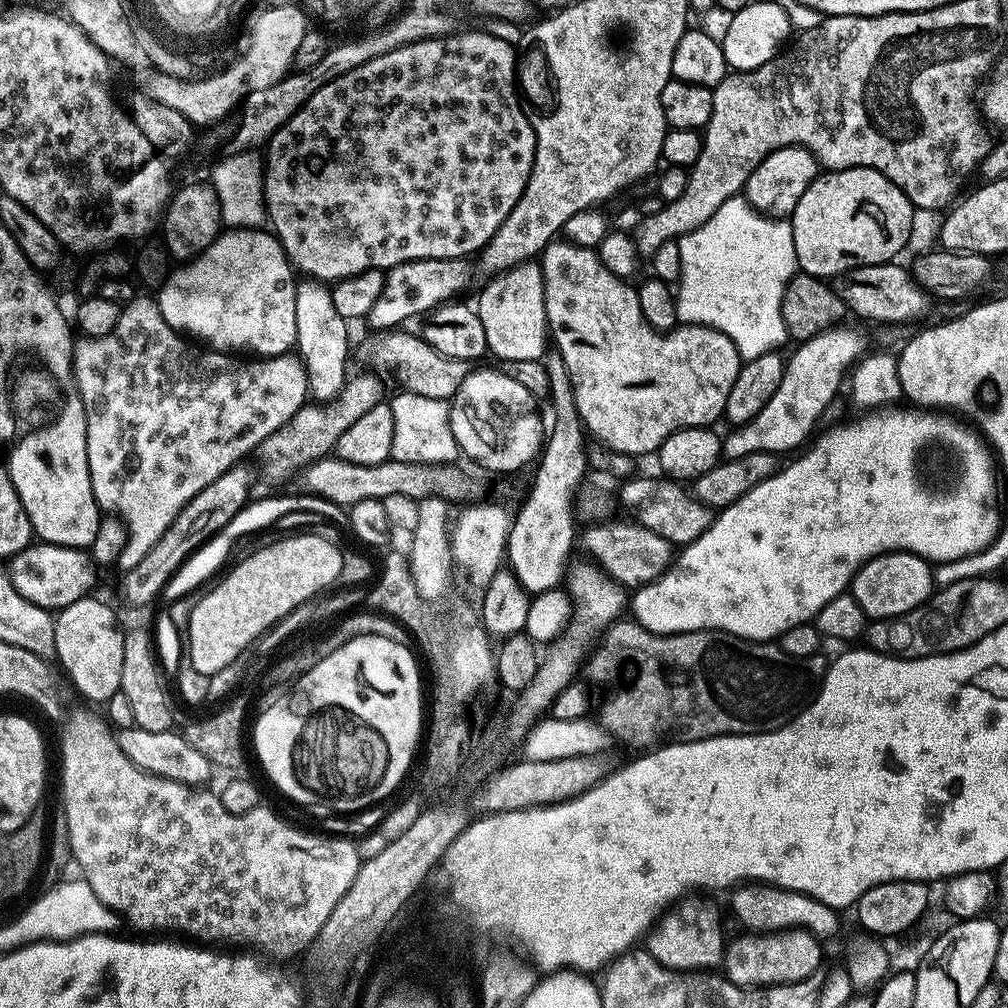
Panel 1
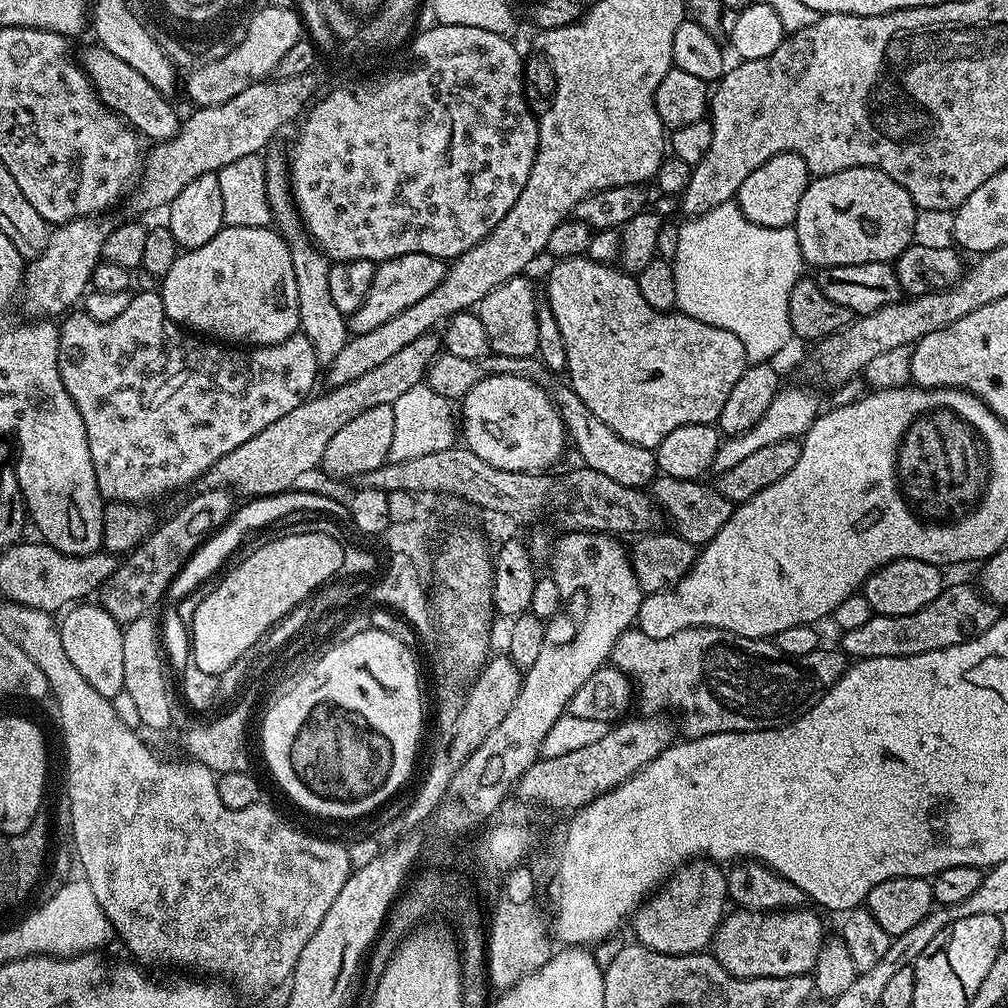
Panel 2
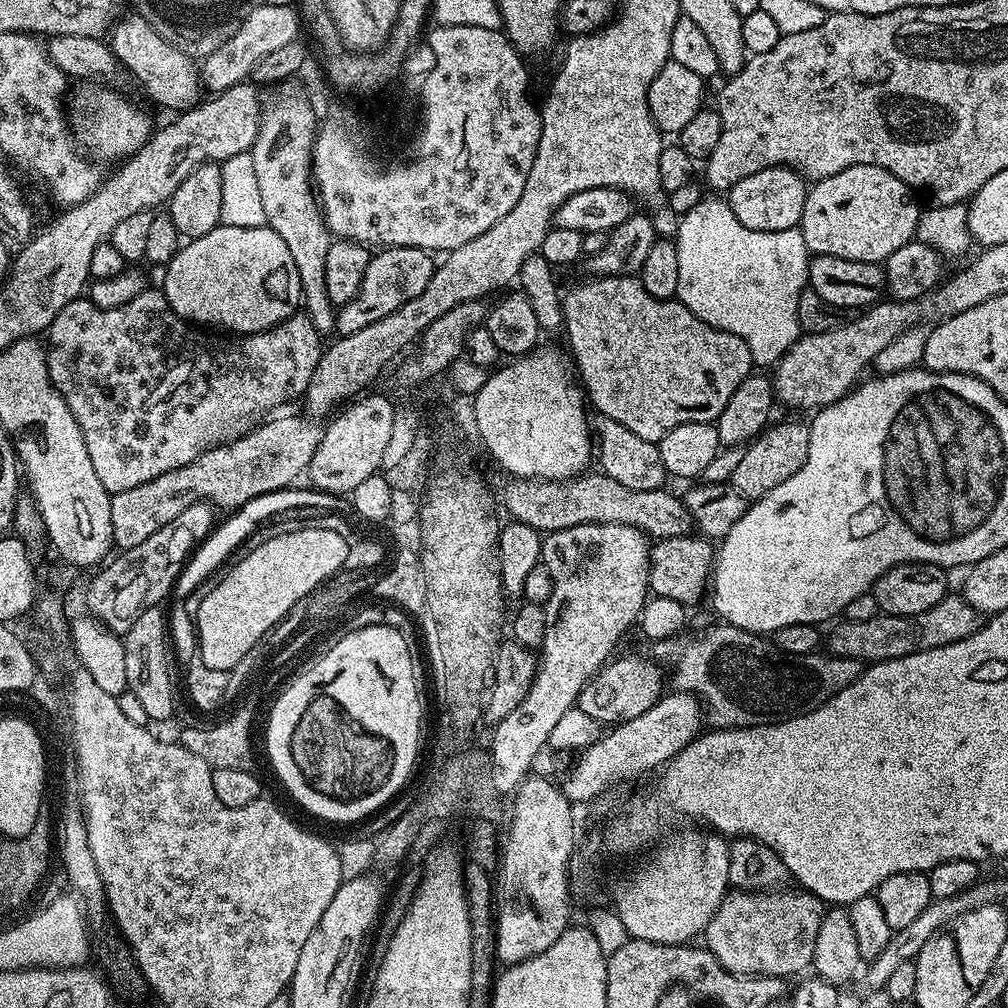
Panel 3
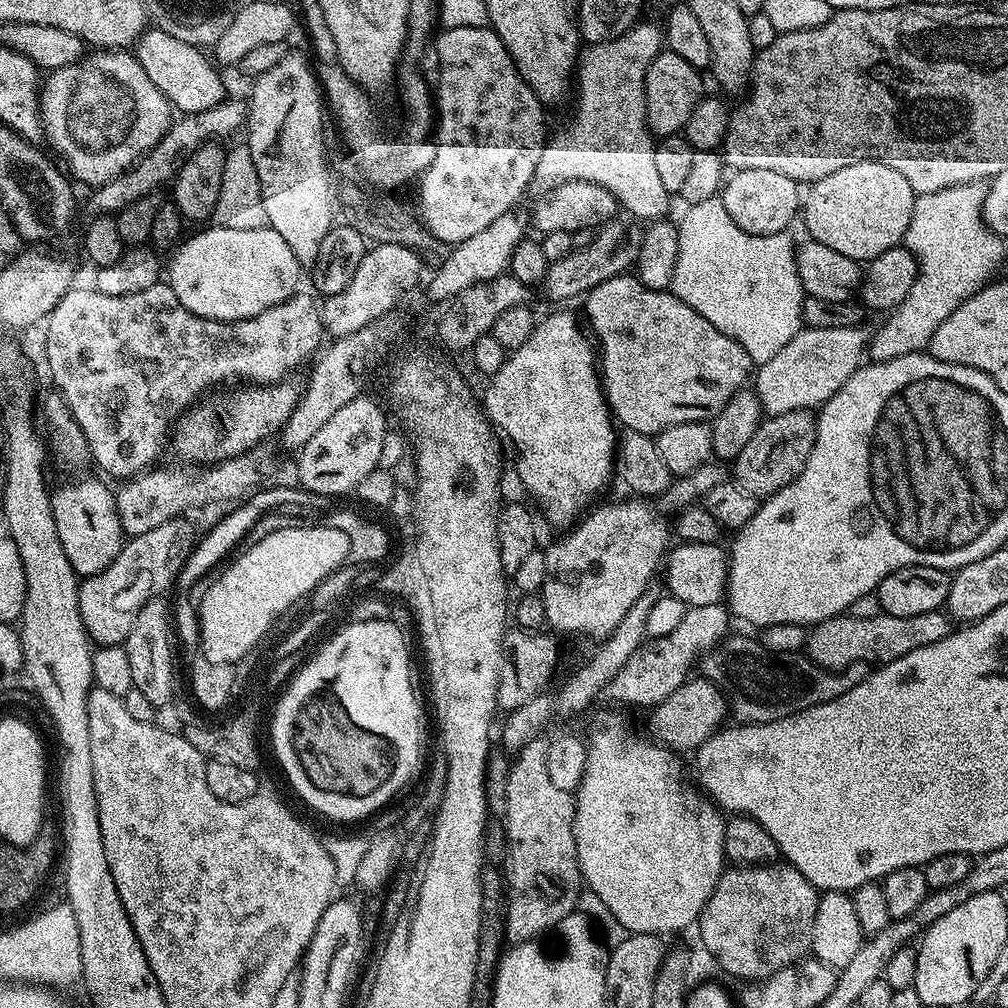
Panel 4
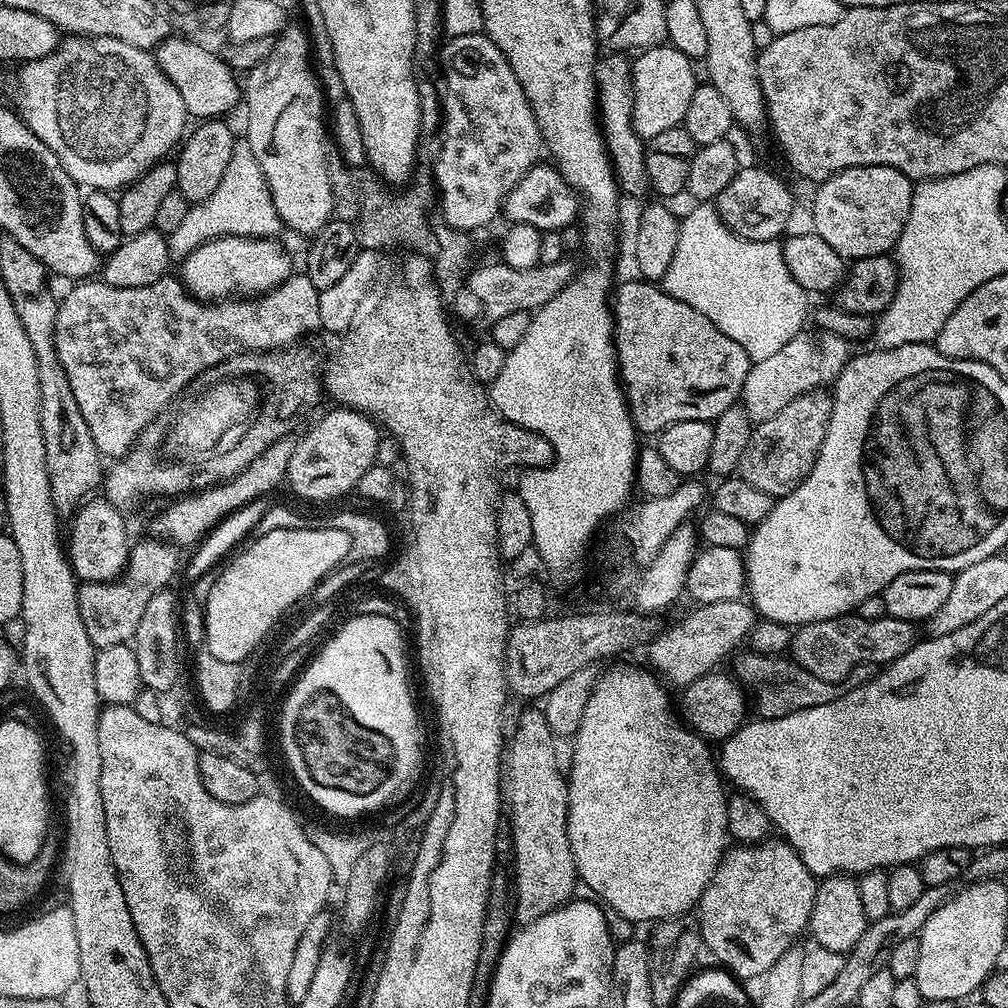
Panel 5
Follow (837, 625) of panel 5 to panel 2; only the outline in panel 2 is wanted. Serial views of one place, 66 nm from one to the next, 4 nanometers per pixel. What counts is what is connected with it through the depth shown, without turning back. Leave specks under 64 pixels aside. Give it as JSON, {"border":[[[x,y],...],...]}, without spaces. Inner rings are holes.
{"border":[[[949,583],[934,602],[922,610],[905,616],[873,615],[866,626],[843,633],[839,647],[845,656],[856,660],[866,658],[890,658],[891,656],[913,656],[926,654],[930,650],[942,650],[946,646],[958,646],[972,640],[978,634],[990,630],[992,623],[1002,612],[983,591],[968,584]]]}

